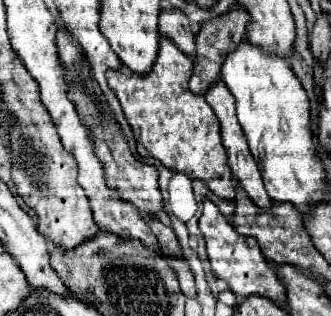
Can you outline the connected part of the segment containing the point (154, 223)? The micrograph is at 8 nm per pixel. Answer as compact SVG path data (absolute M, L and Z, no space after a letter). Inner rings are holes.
M149 217L149 219L147 219L147 225L149 225L149 229L153 231L153 235L157 237L159 247L161 247L163 253L173 255L173 257L179 257L179 255L181 255L177 237L175 237L175 233L173 233L173 229L171 229L169 225L161 223L159 217Z

